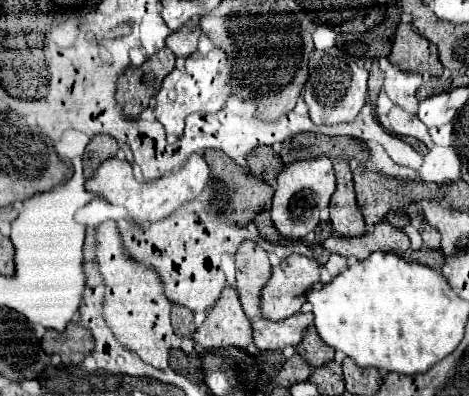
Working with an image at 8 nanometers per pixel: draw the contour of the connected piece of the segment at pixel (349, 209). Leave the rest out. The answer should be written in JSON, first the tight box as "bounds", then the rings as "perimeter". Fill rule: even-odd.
{"bounds":[330,159,366,237],"perimeter":[[[334,159],[334,171],[336,171],[336,191],[332,193],[330,199],[330,223],[334,231],[342,237],[364,235],[366,225],[360,207],[356,203],[352,171],[348,167],[348,161]]]}

